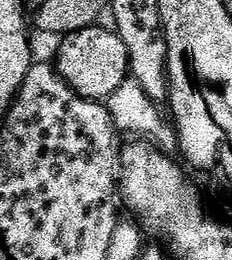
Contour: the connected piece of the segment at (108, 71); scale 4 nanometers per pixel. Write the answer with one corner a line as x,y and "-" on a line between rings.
93,25
81,31
75,31
74,33
63,36
59,40
61,42
60,52
57,53
56,59
54,58
56,72
80,94
81,99
106,101
130,78
130,72
128,70
128,50
122,37
117,35
115,30
108,28
107,31
106,28
100,26

